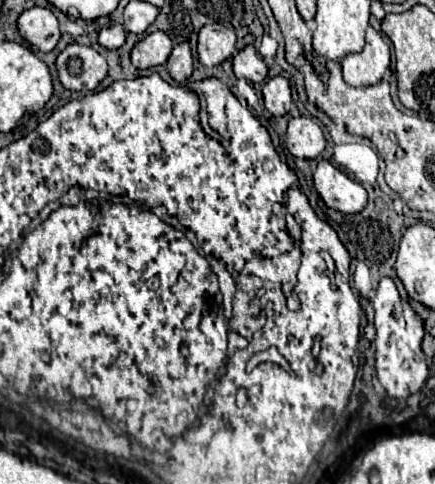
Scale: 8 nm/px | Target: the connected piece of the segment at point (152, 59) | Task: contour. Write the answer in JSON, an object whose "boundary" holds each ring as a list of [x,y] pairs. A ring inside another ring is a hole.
{"boundary":[[[151,32],[133,46],[131,62],[139,70],[165,64],[171,54],[171,48],[173,48],[173,42],[165,32]]]}

